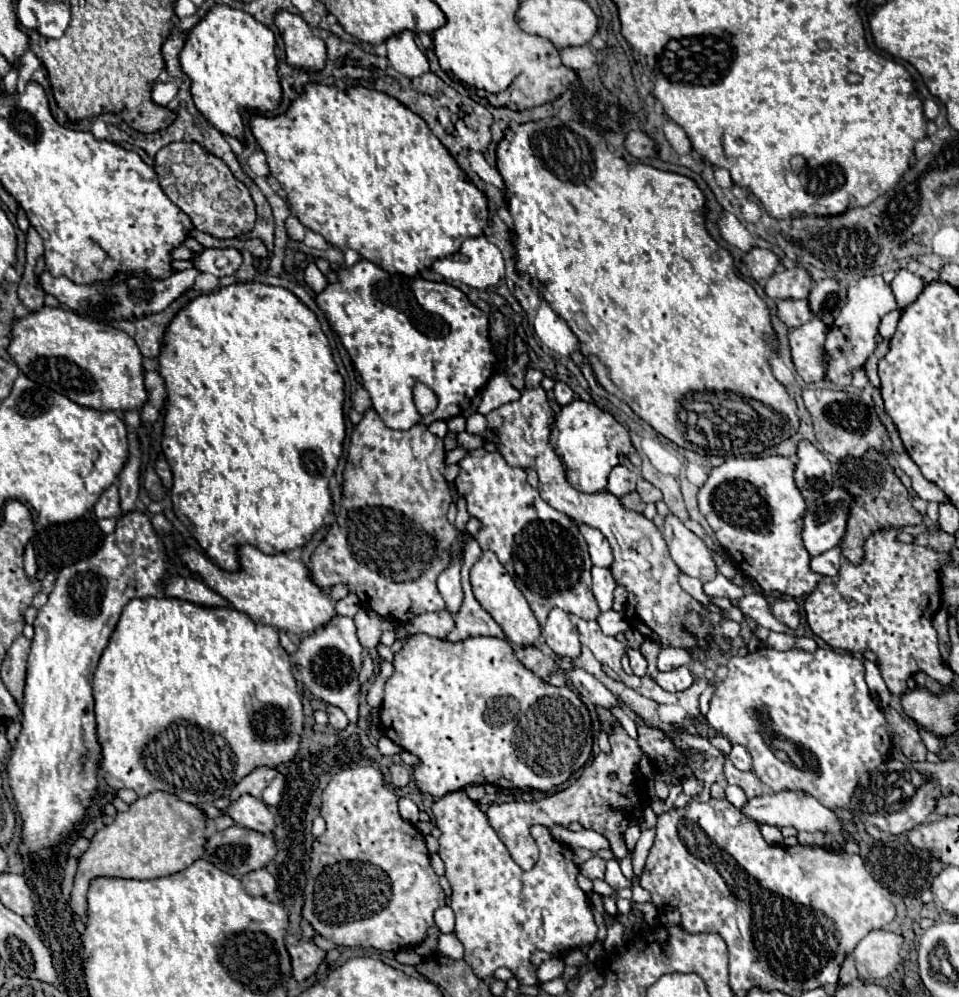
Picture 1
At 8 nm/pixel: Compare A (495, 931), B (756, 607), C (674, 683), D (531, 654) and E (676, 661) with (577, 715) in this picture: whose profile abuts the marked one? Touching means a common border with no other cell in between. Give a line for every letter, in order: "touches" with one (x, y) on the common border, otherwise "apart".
A: touches (449, 792)
B: apart
C: apart
D: touches (534, 672)
E: apart

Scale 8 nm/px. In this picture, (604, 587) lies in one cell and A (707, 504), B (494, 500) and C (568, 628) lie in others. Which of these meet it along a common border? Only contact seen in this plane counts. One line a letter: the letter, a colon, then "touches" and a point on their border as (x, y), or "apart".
A: apart
B: touches (592, 592)
C: apart

